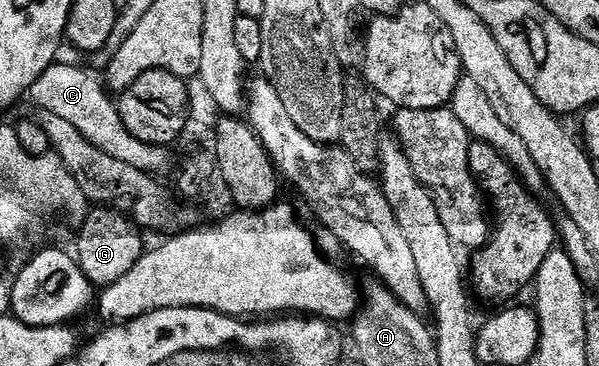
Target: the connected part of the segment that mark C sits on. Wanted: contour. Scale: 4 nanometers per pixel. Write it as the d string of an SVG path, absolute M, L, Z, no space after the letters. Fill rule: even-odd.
M55 62L30 88L28 94L36 102L35 105L67 119L94 146L99 147L112 158L151 174L164 171L170 164L170 150L163 145L140 142L124 125L117 103L105 85L84 69L62 63Z

